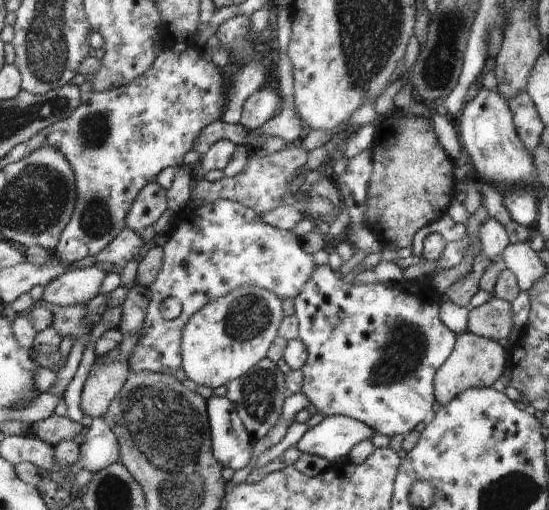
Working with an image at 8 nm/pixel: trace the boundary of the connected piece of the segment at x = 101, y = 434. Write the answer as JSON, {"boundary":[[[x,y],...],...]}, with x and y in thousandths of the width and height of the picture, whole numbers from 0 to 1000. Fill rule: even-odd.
{"boundary":[[[193,818],[173,820],[155,845],[146,908],[169,929],[220,904],[220,869],[213,849],[195,829]]]}

